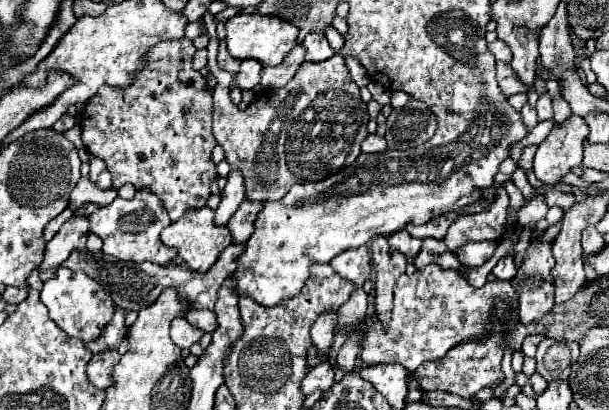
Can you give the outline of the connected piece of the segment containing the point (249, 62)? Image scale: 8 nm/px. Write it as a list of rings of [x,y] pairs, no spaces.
[[[245,59],[241,63],[241,71],[235,77],[235,85],[241,89],[253,89],[261,81],[261,69],[263,65],[257,59]]]

